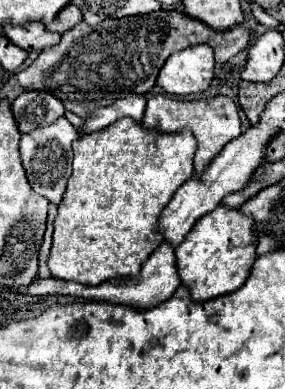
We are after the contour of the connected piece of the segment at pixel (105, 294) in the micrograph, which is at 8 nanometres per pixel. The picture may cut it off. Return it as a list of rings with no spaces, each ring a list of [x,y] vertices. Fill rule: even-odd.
[[[160,244],[158,250],[142,264],[142,270],[134,278],[116,278],[110,282],[104,282],[100,286],[88,286],[88,298],[90,300],[104,300],[104,302],[114,302],[114,304],[128,304],[134,308],[150,308],[156,306],[164,300],[168,300],[174,290],[180,286],[180,276],[176,270],[176,254],[172,244]]]

